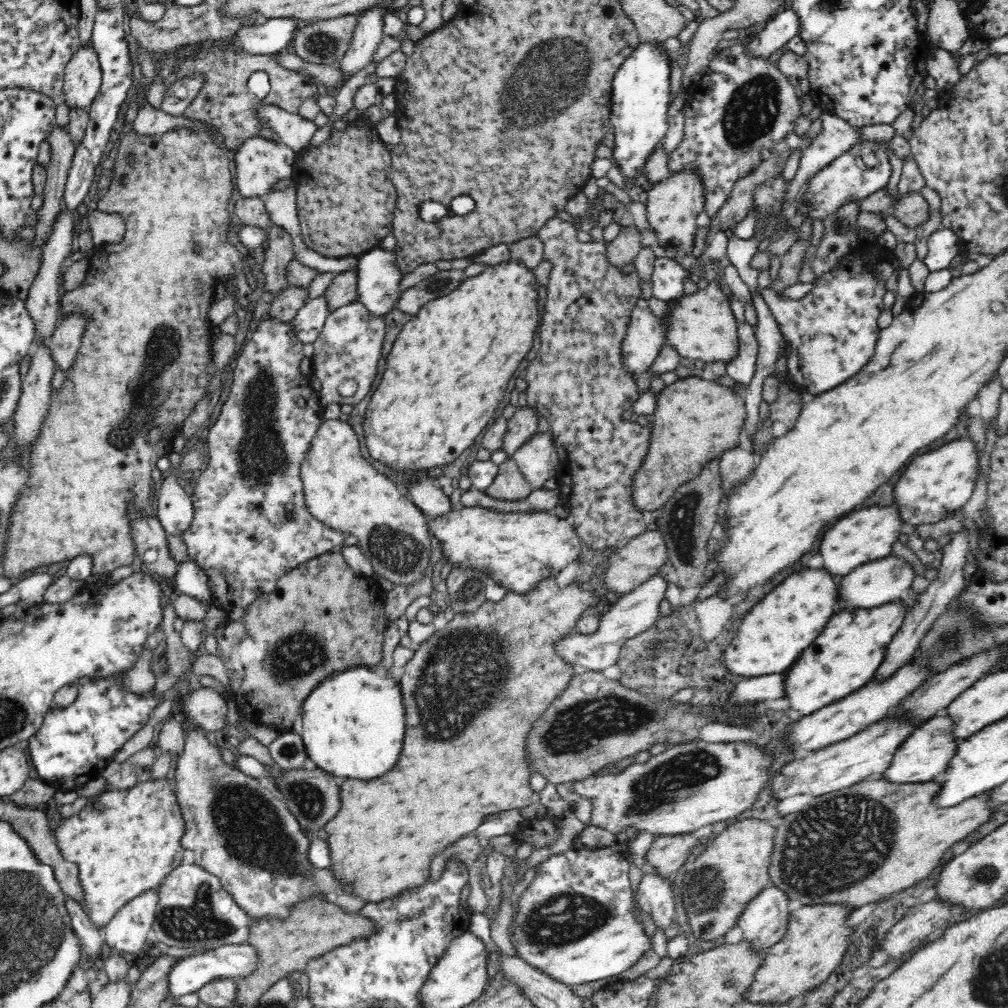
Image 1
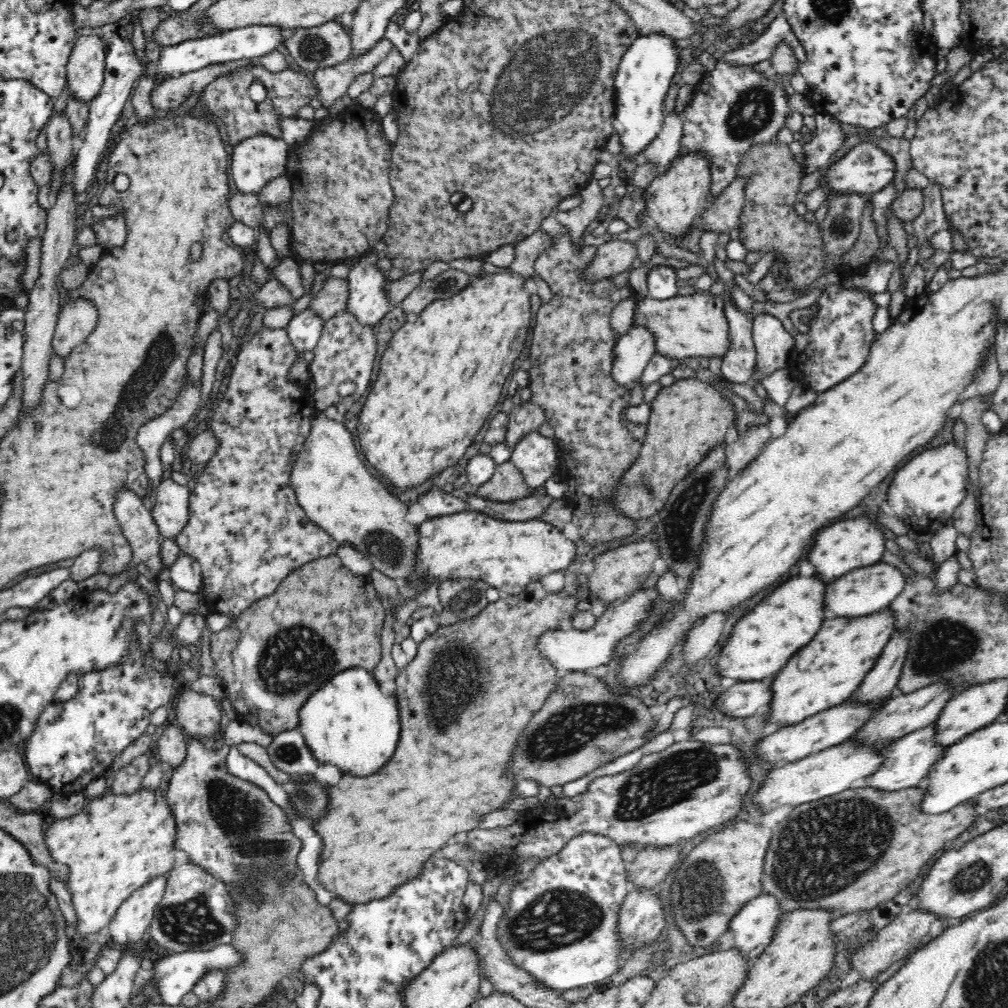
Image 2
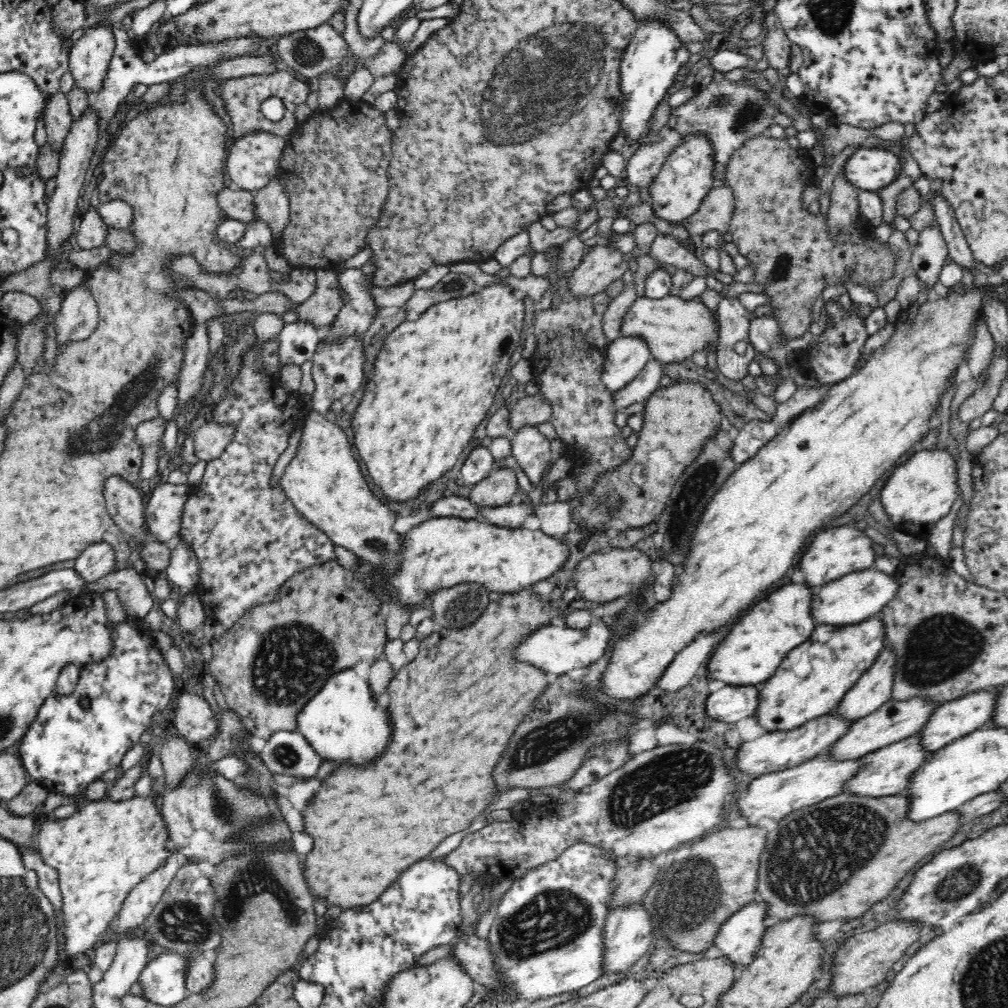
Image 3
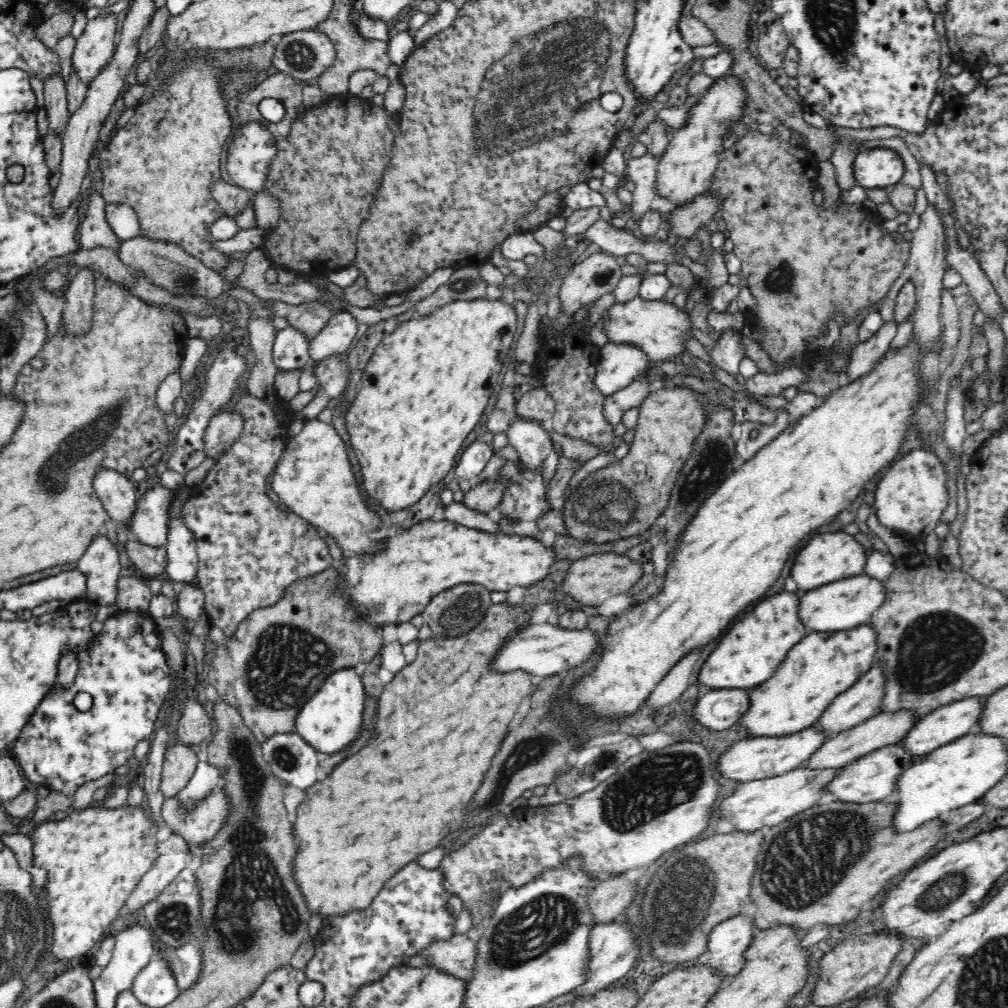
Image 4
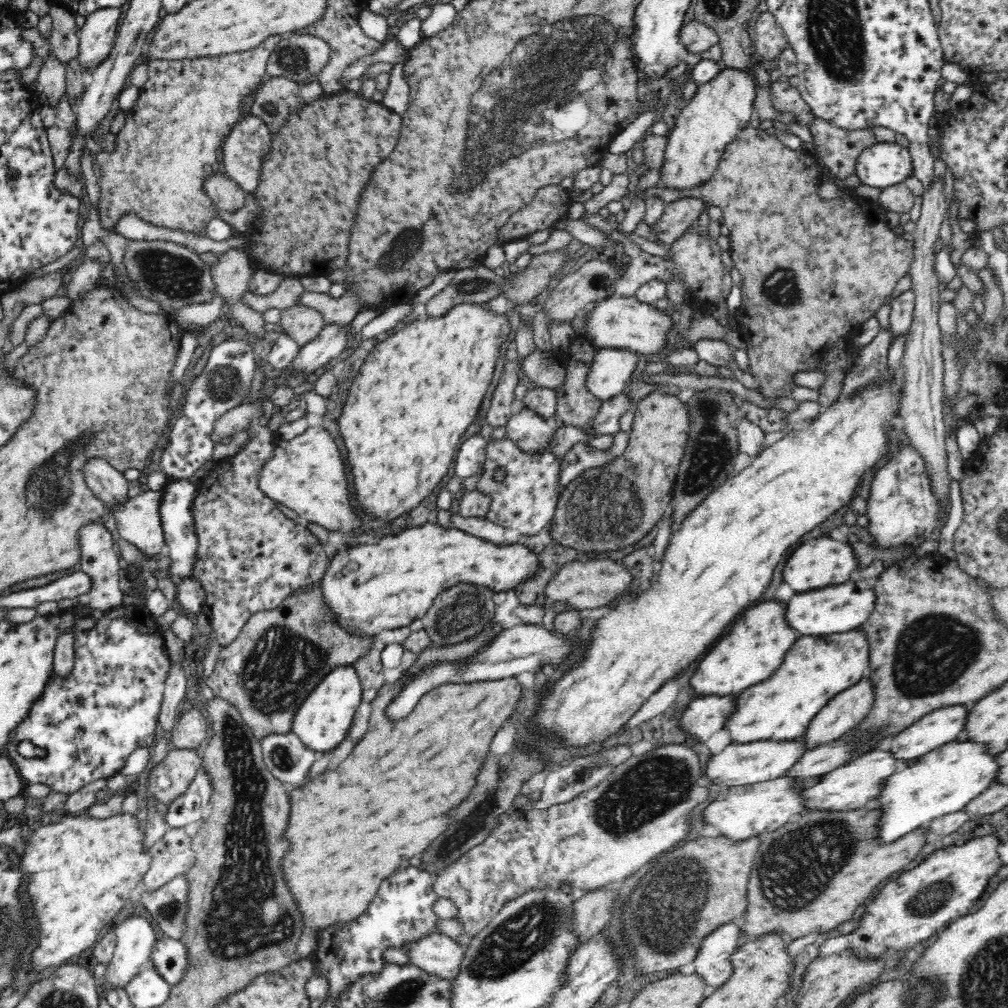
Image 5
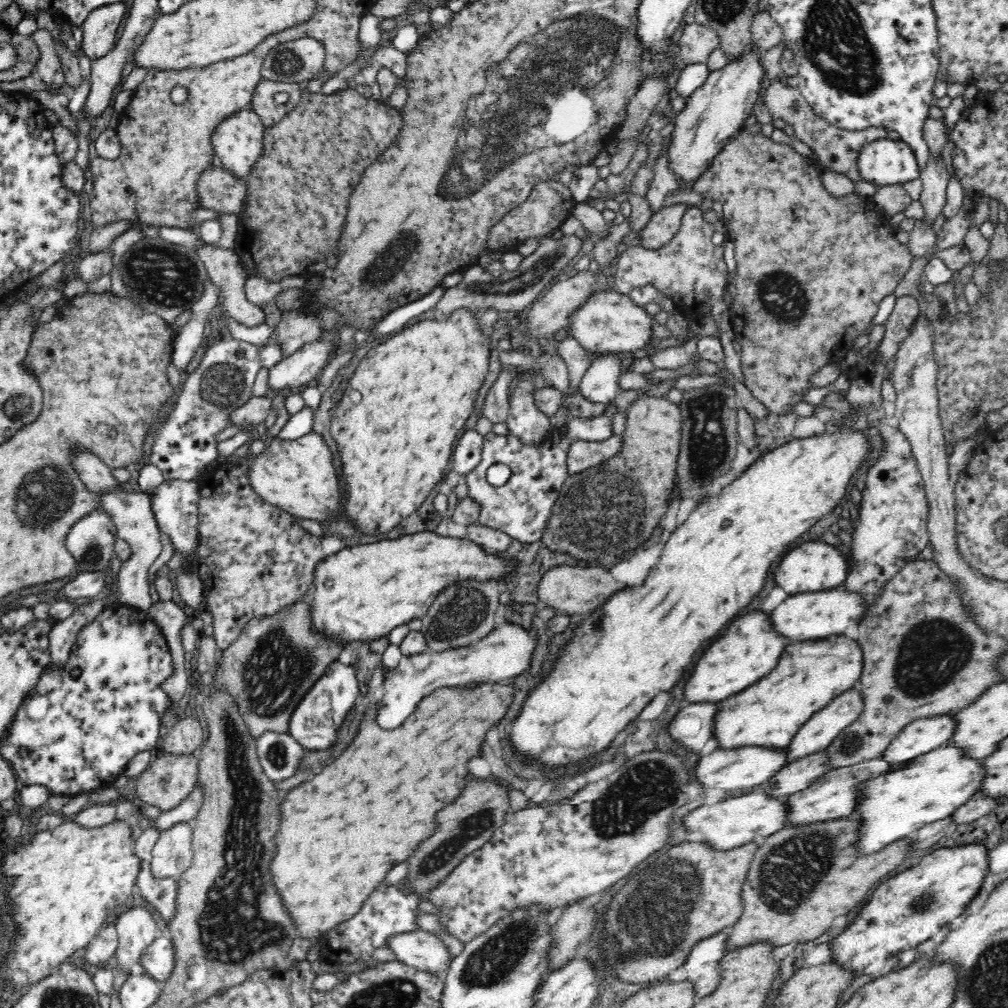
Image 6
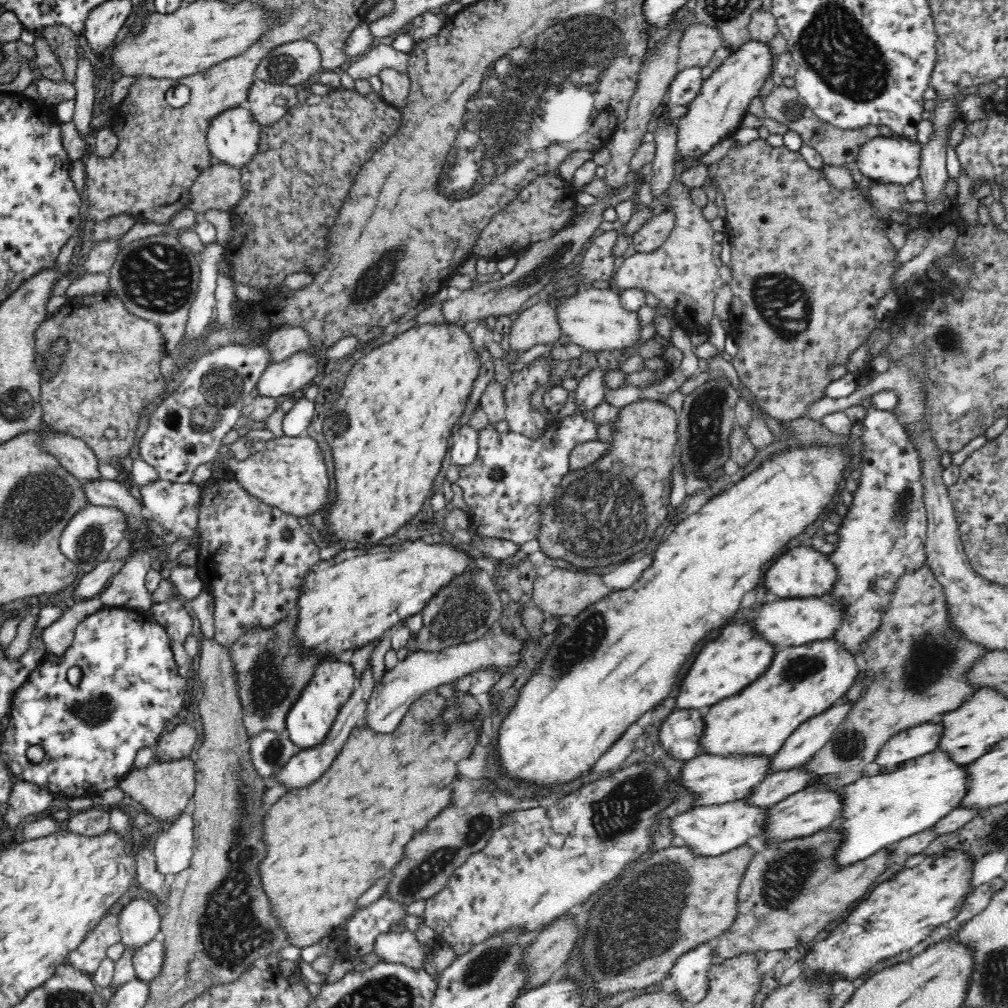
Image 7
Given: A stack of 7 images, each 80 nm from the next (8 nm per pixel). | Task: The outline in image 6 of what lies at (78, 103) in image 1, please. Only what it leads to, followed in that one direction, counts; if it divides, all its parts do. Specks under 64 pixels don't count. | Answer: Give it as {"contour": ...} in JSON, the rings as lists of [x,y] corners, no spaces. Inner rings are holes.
{"contour":[[[125,1],[106,4],[90,11],[82,23],[82,50],[84,54],[94,60],[106,56],[116,44],[120,22],[126,16]]]}

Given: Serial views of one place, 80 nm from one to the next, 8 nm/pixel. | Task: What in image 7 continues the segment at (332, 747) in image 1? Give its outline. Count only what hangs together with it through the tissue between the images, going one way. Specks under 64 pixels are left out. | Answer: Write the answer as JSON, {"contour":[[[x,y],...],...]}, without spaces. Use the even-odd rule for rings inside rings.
{"contour":[[[326,659],[317,666],[314,676],[302,688],[301,696],[286,715],[285,730],[296,749],[318,746],[328,736],[337,714],[352,695],[354,680],[356,680],[355,669],[346,662]]]}

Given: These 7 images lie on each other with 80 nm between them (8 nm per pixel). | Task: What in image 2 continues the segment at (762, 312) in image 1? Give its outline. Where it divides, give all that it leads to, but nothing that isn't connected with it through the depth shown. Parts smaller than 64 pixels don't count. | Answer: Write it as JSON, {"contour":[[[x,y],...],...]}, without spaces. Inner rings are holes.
{"contour":[[[760,313],[753,320],[752,338],[757,352],[757,373],[752,378],[754,381],[772,374],[774,370],[787,368],[788,358],[795,345],[795,337],[786,320]]]}

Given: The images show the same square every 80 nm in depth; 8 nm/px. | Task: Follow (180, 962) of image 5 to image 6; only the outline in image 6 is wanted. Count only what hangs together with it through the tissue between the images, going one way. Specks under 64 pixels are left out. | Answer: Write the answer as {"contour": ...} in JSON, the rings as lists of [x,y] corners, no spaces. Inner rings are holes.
{"contour":[[[161,934],[144,950],[138,963],[144,968],[146,975],[161,983],[172,974],[174,950],[169,936]]]}

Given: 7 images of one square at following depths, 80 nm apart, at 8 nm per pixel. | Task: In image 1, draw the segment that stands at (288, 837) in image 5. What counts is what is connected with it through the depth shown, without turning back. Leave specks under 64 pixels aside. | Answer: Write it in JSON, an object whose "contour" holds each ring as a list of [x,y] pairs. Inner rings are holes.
{"contour":[[[554,577],[542,579],[534,588],[530,588],[522,594],[507,592],[502,600],[490,602],[486,600],[478,610],[473,613],[460,613],[450,616],[443,628],[437,628],[433,636],[430,636],[422,645],[416,648],[413,658],[398,672],[400,691],[406,714],[406,736],[404,746],[398,758],[398,764],[386,772],[386,776],[380,776],[376,780],[346,780],[340,786],[340,812],[326,824],[328,832],[328,848],[330,848],[330,873],[334,879],[342,885],[342,890],[348,889],[348,894],[360,897],[370,902],[378,902],[400,894],[406,888],[422,885],[430,876],[428,868],[432,858],[444,850],[446,846],[456,842],[460,837],[468,835],[484,822],[489,814],[502,812],[503,810],[522,809],[534,802],[539,802],[538,793],[528,786],[529,762],[526,761],[526,734],[532,728],[534,720],[553,704],[553,701],[568,686],[574,675],[574,668],[567,666],[562,658],[555,652],[555,643],[562,637],[574,632],[576,620],[583,614],[590,612],[589,605],[599,604],[600,595],[588,590],[582,590],[575,582],[559,588]]]}

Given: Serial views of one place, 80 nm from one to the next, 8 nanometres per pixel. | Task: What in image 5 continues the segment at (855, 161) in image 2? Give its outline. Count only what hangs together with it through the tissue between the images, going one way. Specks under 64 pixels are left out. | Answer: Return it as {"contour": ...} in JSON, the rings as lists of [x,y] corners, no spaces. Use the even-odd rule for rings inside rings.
{"contour":[[[895,141],[880,142],[865,148],[855,171],[863,184],[882,190],[914,175],[914,164],[908,147]]]}

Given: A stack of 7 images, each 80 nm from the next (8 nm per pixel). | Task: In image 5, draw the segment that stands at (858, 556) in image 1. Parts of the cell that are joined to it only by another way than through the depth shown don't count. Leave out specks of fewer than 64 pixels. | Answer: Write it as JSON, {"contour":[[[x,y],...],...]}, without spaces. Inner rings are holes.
{"contour":[[[823,534],[822,538],[809,539],[808,544],[804,542],[804,546],[797,548],[786,560],[782,582],[788,583],[796,593],[842,584],[857,576],[858,558],[849,542],[839,542],[826,536]]]}

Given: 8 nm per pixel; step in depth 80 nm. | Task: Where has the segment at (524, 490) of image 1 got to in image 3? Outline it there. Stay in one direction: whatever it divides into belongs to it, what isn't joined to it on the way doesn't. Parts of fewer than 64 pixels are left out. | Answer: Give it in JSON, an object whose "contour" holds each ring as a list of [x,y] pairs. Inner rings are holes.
{"contour":[[[507,468],[493,469],[484,480],[471,487],[468,499],[476,508],[499,507],[512,503],[516,492],[516,473]]]}

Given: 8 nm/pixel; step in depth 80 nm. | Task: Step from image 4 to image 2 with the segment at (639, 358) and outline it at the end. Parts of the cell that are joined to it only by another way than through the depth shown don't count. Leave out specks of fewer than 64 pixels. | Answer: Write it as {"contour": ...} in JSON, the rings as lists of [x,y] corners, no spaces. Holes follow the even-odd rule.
{"contour":[[[632,326],[624,336],[617,338],[612,353],[614,362],[610,377],[620,385],[630,386],[656,354],[654,335],[644,327]]]}

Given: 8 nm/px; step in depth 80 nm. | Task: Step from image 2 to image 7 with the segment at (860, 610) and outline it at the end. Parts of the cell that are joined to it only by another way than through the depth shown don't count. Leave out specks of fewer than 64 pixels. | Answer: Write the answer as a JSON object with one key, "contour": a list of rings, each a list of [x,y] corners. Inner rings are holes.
{"contour":[[[825,596],[765,602],[756,612],[757,614],[752,616],[748,625],[776,652],[810,642],[830,639],[844,618],[844,611],[840,611],[838,601],[834,603],[830,597],[826,599]]]}

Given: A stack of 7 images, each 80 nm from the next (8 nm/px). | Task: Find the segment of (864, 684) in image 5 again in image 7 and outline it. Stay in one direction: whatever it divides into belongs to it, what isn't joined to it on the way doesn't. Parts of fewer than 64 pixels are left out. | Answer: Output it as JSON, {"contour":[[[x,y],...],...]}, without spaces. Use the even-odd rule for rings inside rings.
{"contour":[[[835,703],[820,716],[802,723],[782,744],[782,748],[768,757],[767,775],[788,772],[808,762],[830,740],[838,724],[847,717],[853,704]]]}

